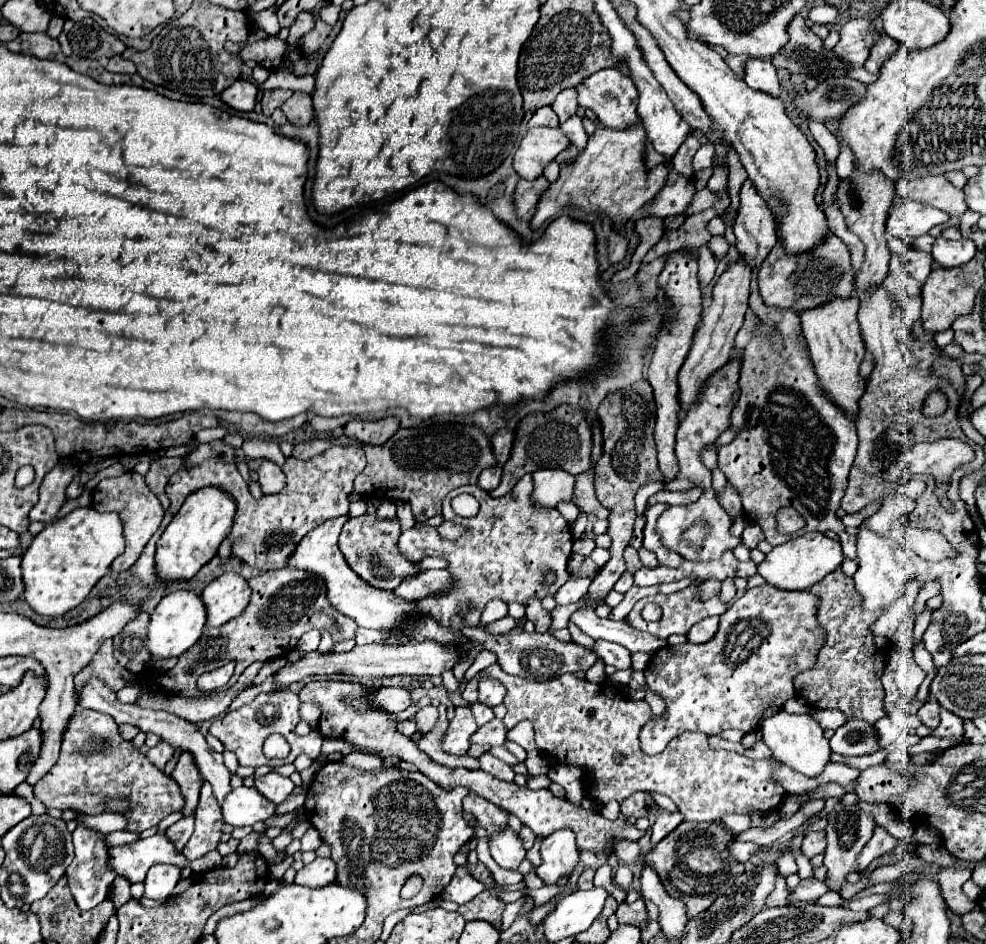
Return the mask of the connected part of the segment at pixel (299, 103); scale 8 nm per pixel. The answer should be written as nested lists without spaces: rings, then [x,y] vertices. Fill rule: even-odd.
[[[295,91],[283,105],[281,111],[287,115],[287,121],[291,125],[303,127],[309,125],[313,119],[313,107],[311,107],[311,97],[307,93]]]

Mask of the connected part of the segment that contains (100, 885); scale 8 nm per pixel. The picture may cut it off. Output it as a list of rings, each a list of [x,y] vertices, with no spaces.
[[[79,823],[79,827],[73,831],[73,845],[75,845],[75,859],[67,867],[65,875],[69,879],[69,889],[71,889],[71,895],[77,903],[77,907],[87,911],[87,909],[93,909],[95,905],[99,905],[101,901],[105,901],[109,897],[111,883],[117,875],[109,873],[109,869],[105,869],[105,861],[107,861],[109,855],[107,855],[107,845],[103,843],[101,833],[91,831],[91,829],[87,829]]]

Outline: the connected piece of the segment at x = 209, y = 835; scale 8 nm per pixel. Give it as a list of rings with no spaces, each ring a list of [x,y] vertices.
[[[203,783],[199,805],[195,811],[195,831],[193,831],[191,839],[187,841],[187,845],[183,847],[183,855],[189,861],[193,861],[193,859],[199,859],[199,857],[207,855],[209,851],[217,849],[219,837],[223,835],[221,827],[223,827],[221,807],[211,791],[211,785]]]

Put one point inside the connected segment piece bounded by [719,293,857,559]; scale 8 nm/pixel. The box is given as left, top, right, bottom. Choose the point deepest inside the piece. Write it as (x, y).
(795, 448)

